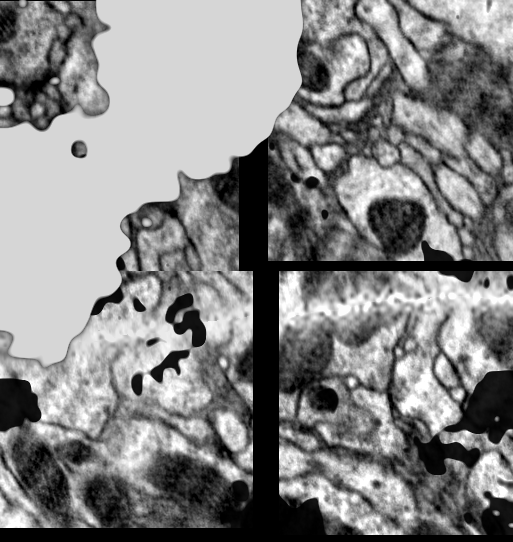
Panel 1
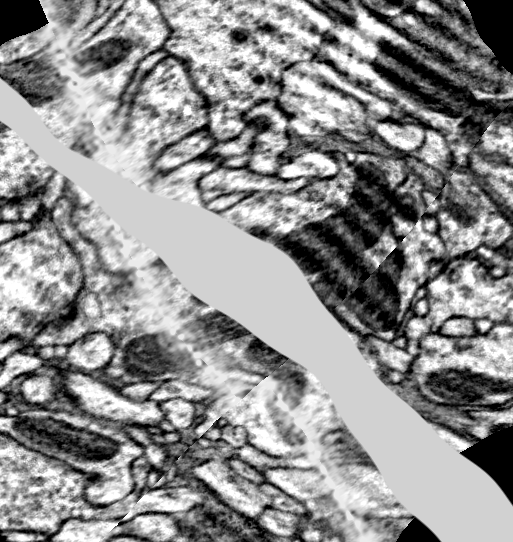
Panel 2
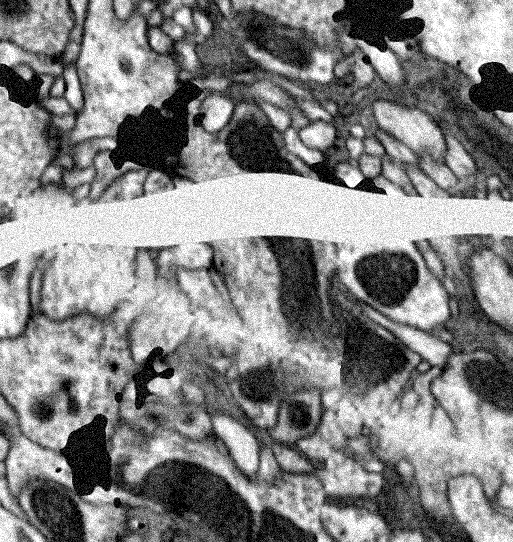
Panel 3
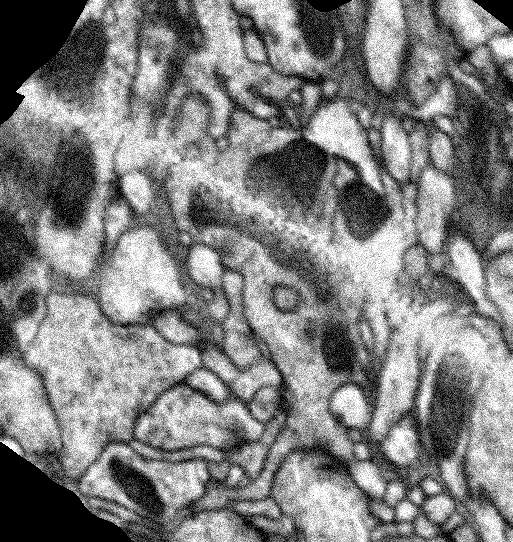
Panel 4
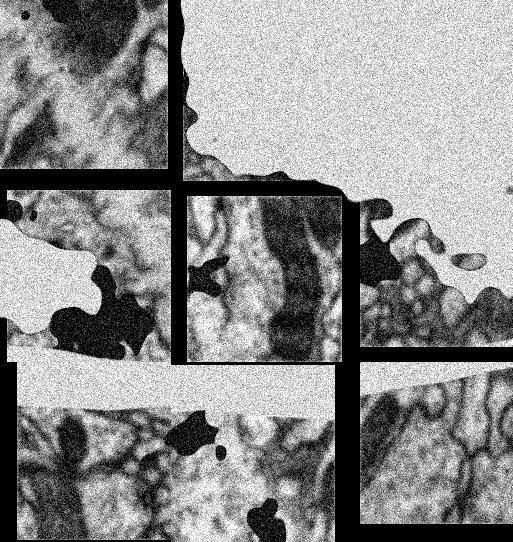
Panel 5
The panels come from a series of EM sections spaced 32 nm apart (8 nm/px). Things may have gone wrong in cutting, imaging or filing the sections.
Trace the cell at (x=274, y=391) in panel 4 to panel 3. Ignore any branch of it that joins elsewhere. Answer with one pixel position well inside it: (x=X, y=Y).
(x=157, y=186)

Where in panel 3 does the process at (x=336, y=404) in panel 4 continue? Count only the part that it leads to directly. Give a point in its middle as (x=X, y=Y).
(x=215, y=111)

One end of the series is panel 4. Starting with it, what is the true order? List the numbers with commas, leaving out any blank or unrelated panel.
4, 1, 2, 5, 3

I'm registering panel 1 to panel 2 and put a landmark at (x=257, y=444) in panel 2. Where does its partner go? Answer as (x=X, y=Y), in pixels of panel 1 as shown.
(x=404, y=171)

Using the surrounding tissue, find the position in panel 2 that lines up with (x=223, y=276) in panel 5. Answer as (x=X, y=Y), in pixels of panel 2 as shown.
(x=234, y=202)

